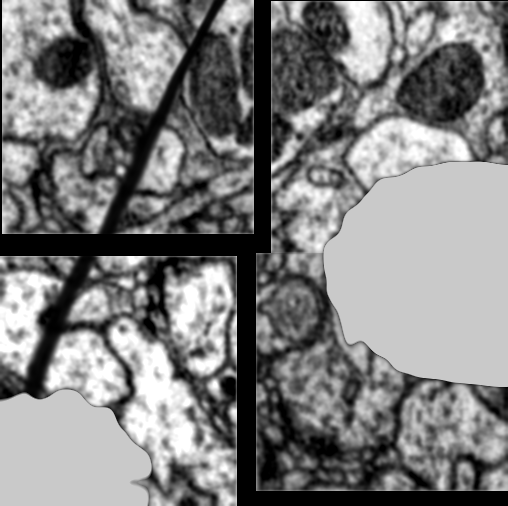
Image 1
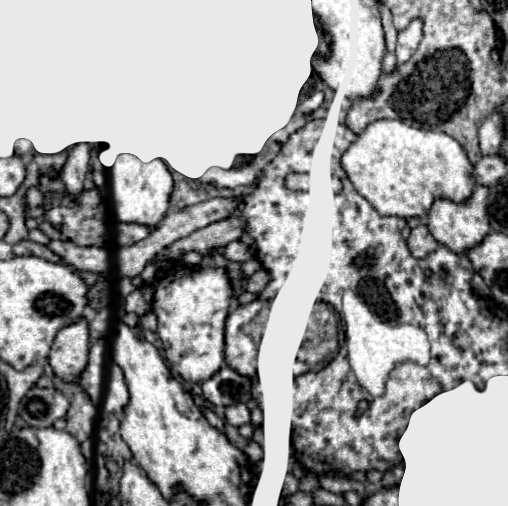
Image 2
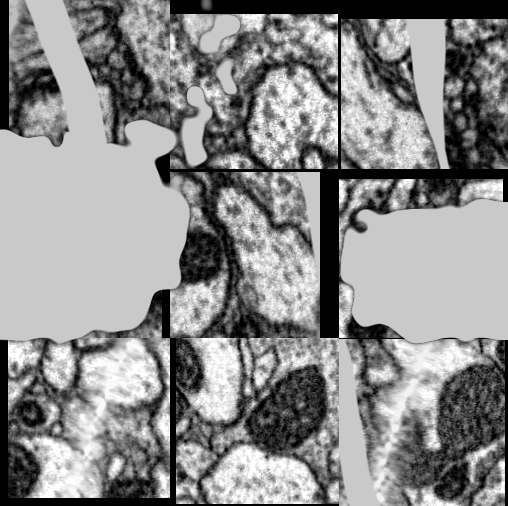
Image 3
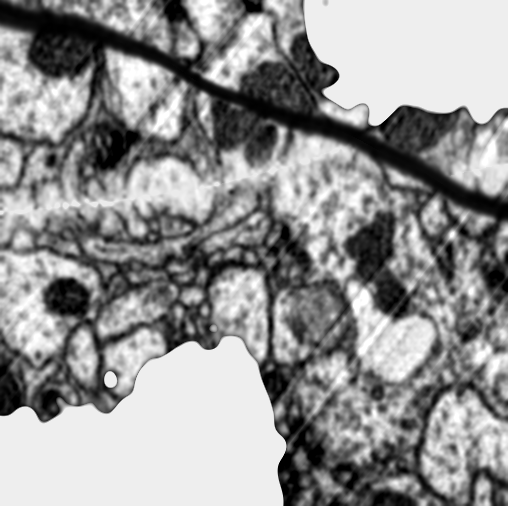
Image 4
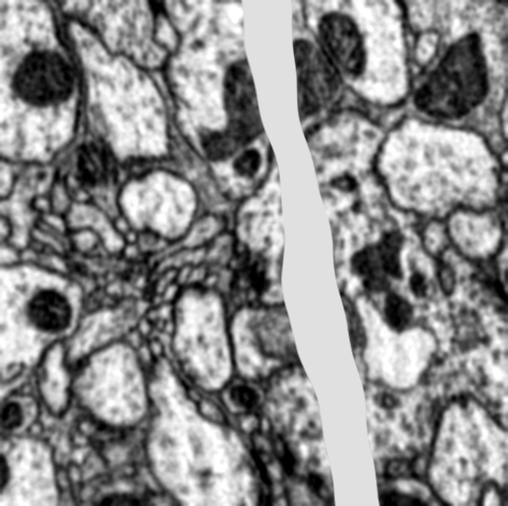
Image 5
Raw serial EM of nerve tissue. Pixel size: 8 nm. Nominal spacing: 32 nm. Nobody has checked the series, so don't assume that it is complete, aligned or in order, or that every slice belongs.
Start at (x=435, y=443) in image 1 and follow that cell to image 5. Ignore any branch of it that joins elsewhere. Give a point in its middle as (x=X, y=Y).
(x=471, y=450)

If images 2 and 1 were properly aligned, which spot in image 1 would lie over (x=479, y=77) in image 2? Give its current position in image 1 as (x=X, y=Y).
(x=490, y=73)

